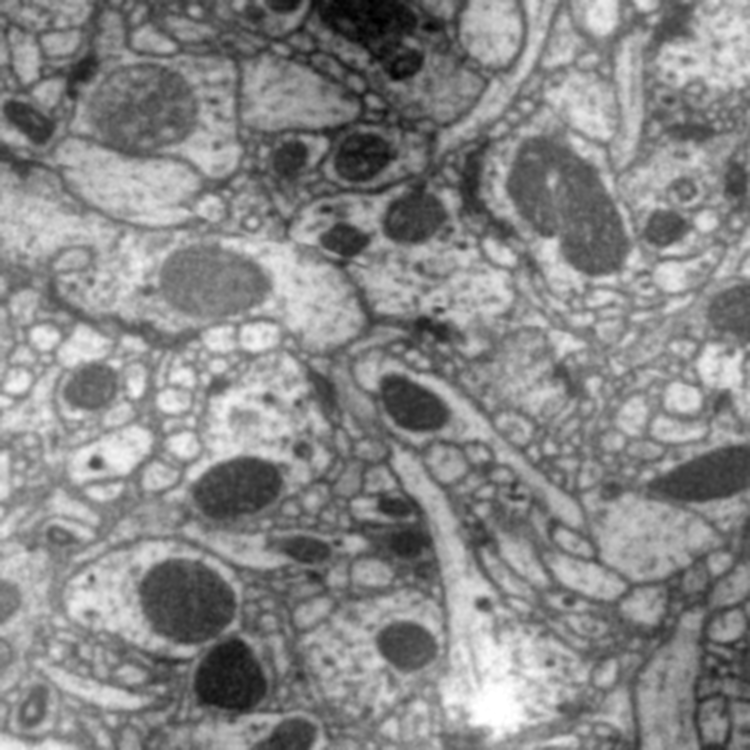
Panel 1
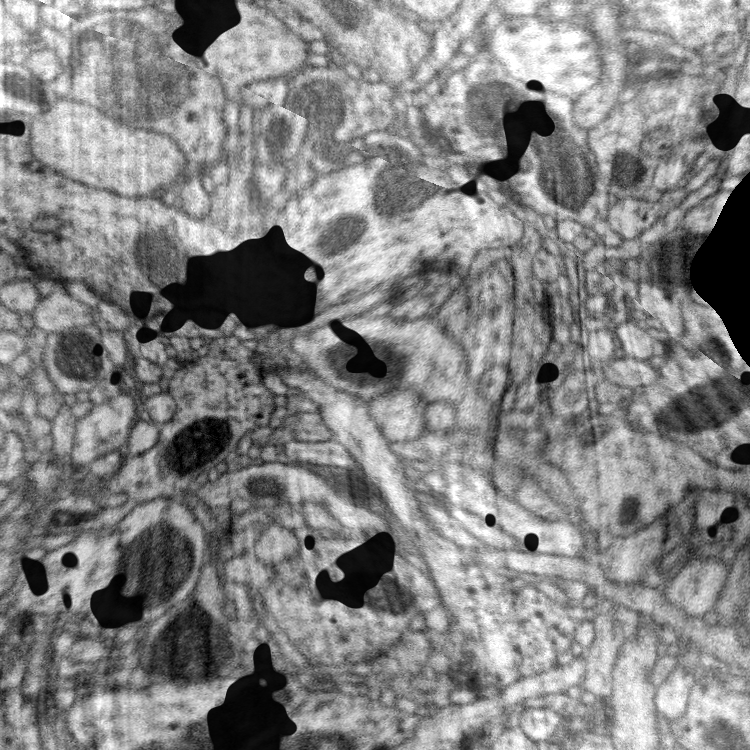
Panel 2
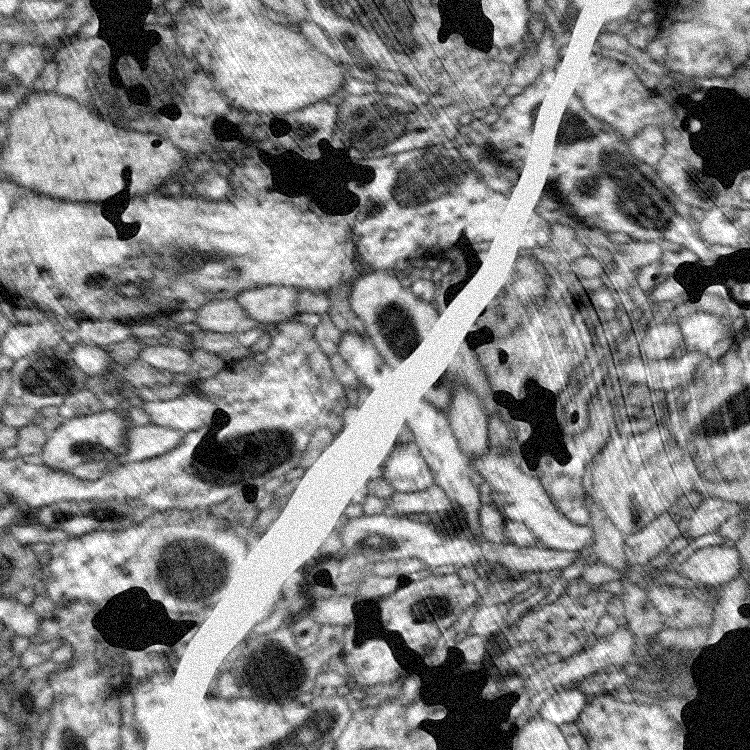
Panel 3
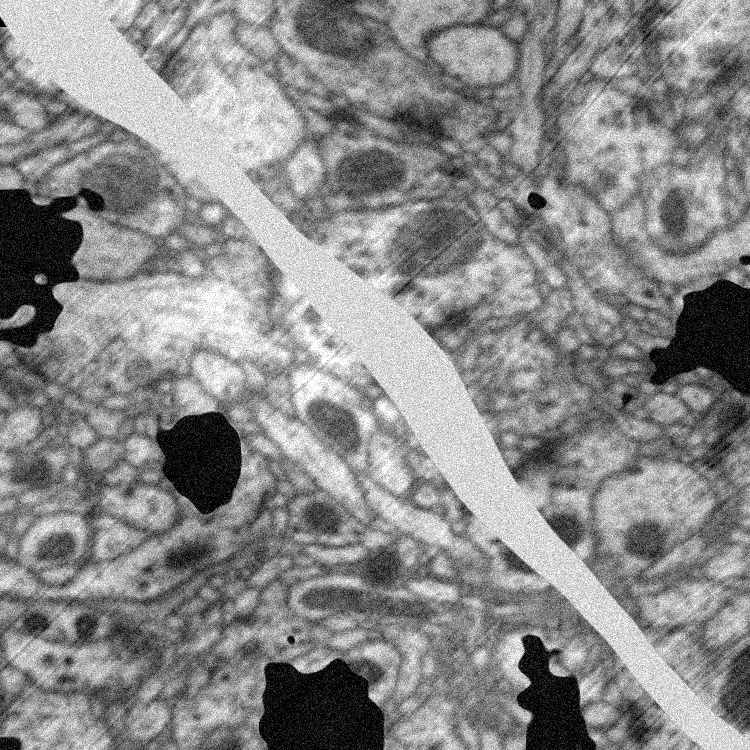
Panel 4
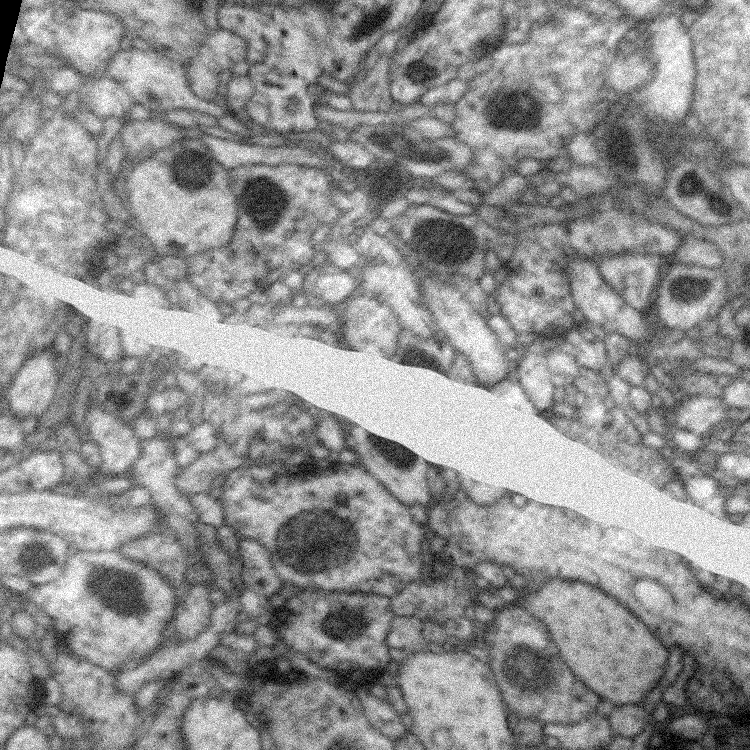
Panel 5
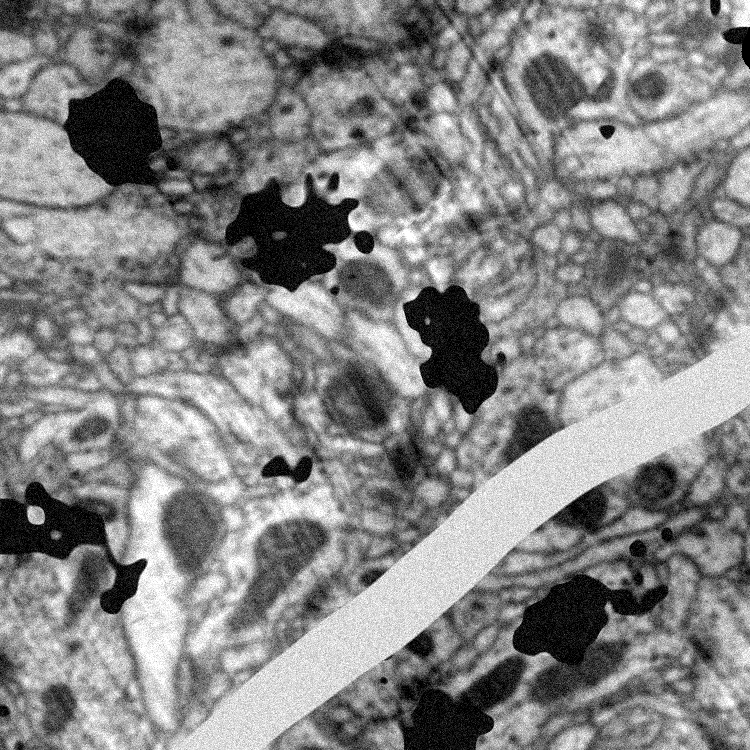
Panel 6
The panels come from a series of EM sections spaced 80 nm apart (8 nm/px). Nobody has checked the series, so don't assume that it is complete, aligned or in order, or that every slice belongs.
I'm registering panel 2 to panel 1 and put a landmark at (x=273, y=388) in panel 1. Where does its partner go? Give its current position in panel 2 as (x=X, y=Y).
(x=228, y=365)

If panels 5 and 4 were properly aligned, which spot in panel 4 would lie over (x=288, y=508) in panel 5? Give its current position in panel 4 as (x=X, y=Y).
(x=473, y=268)

